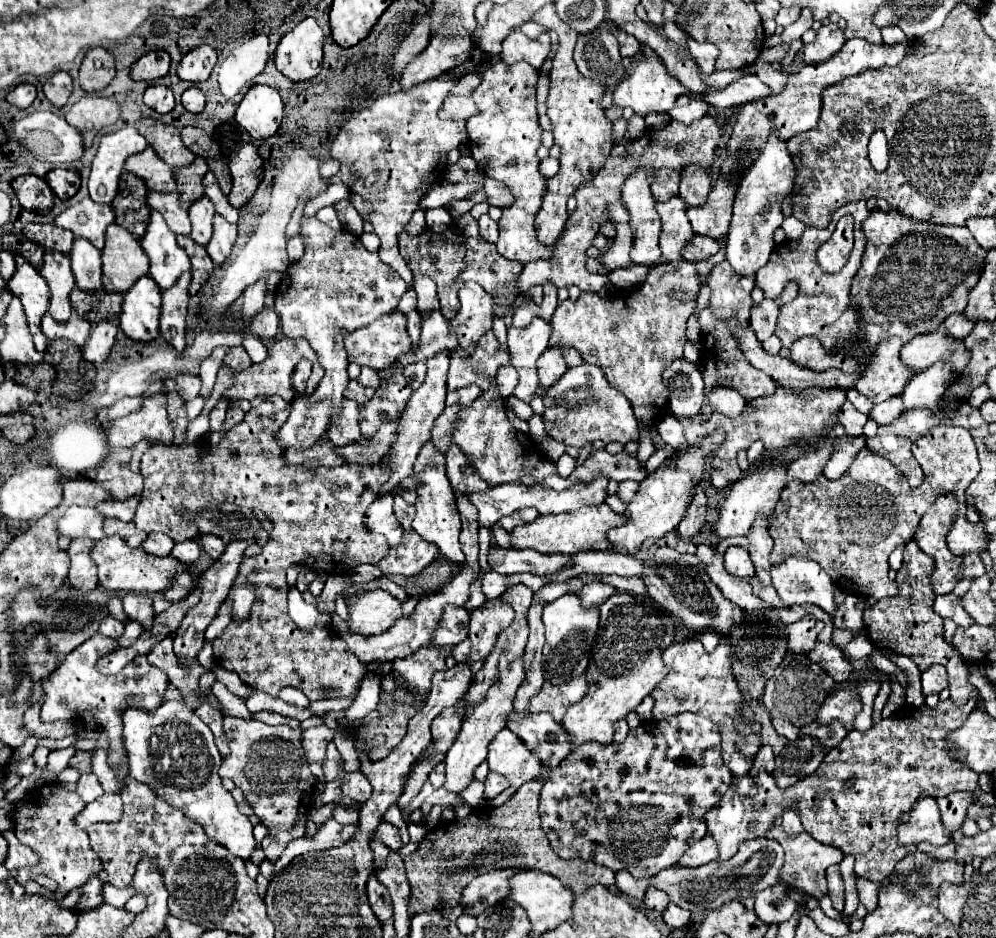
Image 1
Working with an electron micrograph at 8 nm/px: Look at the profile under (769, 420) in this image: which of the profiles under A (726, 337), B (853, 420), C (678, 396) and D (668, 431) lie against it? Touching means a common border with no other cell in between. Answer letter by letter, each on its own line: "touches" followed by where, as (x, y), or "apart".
A: touches (763, 395)
B: touches (839, 407)
C: touches (685, 415)
D: touches (683, 429)

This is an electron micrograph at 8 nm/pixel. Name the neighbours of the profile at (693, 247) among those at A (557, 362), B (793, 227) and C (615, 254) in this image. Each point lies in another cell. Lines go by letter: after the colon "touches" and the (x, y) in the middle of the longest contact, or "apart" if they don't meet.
A: apart
B: apart
C: apart

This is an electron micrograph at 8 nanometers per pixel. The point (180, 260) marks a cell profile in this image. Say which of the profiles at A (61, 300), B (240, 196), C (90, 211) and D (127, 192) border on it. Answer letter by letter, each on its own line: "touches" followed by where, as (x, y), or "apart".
A: apart
B: apart
C: apart
D: touches (146, 226)

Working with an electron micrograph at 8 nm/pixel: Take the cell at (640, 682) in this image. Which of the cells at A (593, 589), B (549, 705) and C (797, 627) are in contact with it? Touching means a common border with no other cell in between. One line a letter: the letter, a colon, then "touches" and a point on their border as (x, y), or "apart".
A: touches (607, 599)
B: touches (579, 699)
C: apart

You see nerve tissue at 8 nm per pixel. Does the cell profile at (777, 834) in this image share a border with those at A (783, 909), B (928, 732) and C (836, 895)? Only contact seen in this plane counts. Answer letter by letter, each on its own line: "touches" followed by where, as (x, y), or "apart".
A: touches (790, 885)
B: touches (824, 843)
C: touches (825, 876)

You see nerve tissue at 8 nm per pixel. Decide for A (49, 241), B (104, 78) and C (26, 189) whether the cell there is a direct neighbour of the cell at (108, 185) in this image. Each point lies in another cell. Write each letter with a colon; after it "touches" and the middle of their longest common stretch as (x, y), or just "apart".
A: apart
B: apart
C: apart

